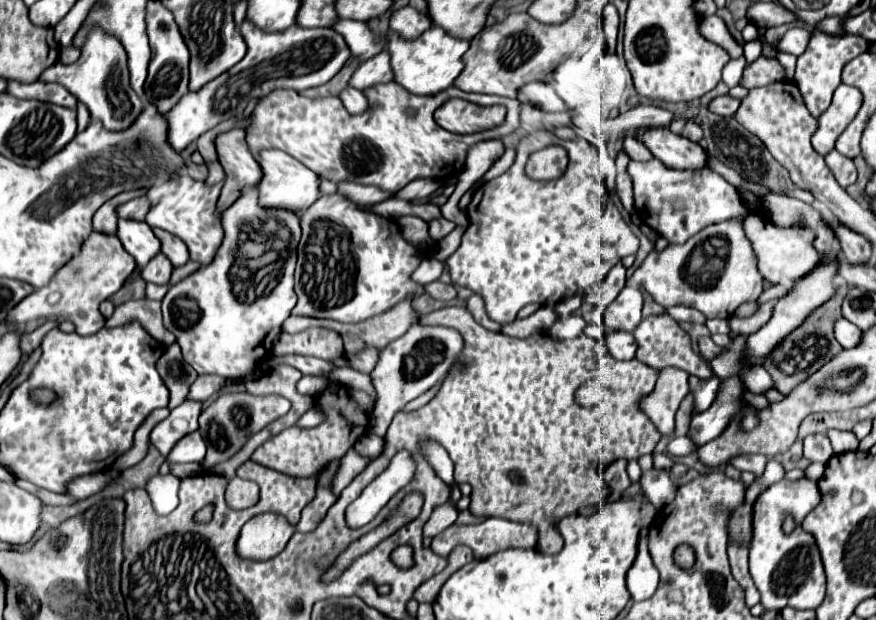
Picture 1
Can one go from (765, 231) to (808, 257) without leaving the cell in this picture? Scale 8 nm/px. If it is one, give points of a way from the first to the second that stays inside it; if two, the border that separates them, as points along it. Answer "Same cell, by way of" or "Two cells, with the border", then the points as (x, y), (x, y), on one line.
Same cell, by way of (786, 246)

